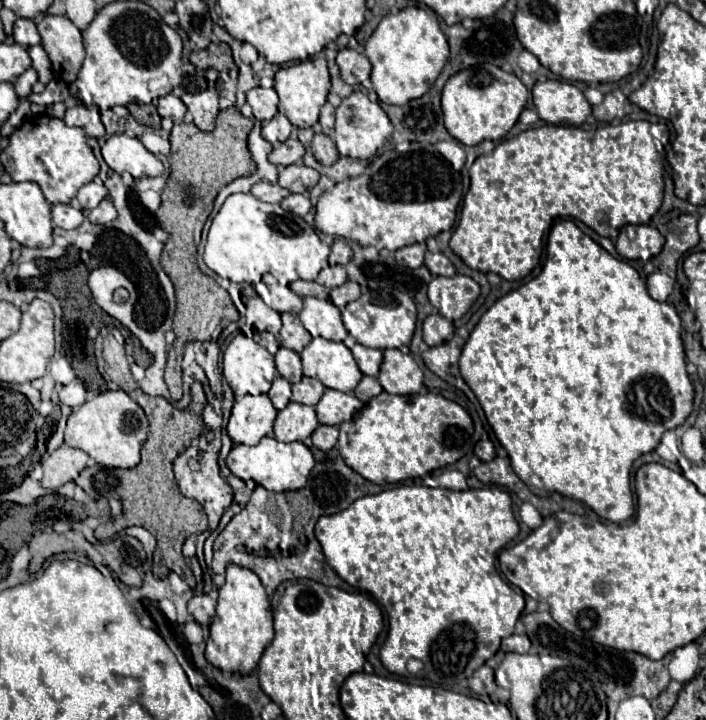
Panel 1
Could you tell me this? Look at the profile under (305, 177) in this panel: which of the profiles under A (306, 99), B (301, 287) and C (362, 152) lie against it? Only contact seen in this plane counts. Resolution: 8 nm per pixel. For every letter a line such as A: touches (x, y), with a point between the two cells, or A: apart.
A: apart
B: apart
C: apart

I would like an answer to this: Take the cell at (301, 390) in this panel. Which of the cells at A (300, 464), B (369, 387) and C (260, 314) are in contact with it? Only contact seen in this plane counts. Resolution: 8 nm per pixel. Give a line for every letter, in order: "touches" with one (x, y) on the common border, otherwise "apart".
A: apart
B: apart
C: apart

